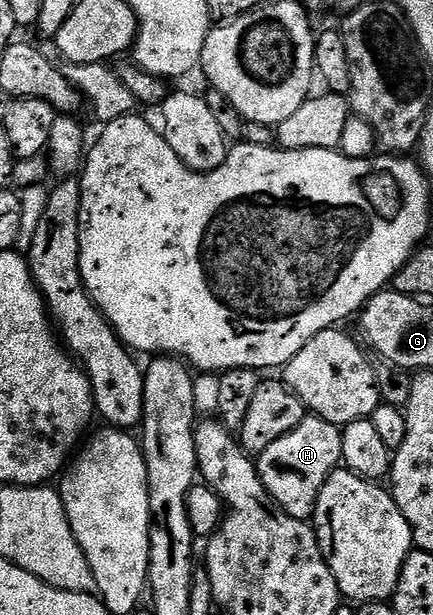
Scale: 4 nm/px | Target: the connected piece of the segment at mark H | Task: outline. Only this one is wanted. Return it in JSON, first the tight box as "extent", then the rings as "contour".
{"extent":[256,413,341,520],"contour":[[[309,413],[305,419],[291,429],[291,433],[283,433],[279,441],[267,445],[261,455],[256,456],[257,472],[267,489],[267,493],[276,501],[279,507],[291,517],[308,520],[317,507],[317,498],[327,481],[327,477],[333,471],[338,470],[341,463],[341,427],[335,423],[329,423],[318,415]]]}

